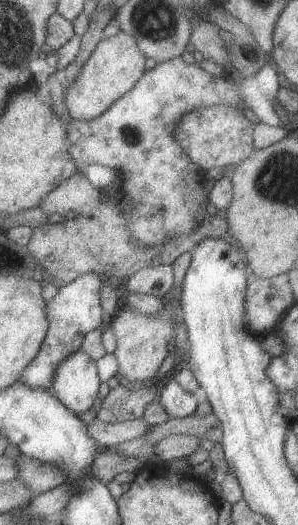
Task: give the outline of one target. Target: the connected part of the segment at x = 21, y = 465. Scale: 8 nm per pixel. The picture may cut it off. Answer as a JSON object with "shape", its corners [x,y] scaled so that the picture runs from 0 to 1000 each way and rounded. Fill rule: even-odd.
{"shape":[[[74,867],[57,874],[57,891],[64,891],[64,903],[54,910],[77,922],[91,922],[114,943],[164,937],[221,920],[218,899],[205,899],[178,884],[151,884],[117,872]]]}

